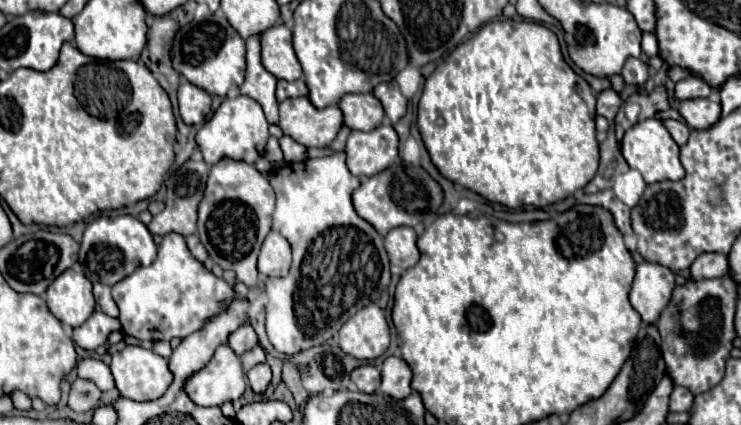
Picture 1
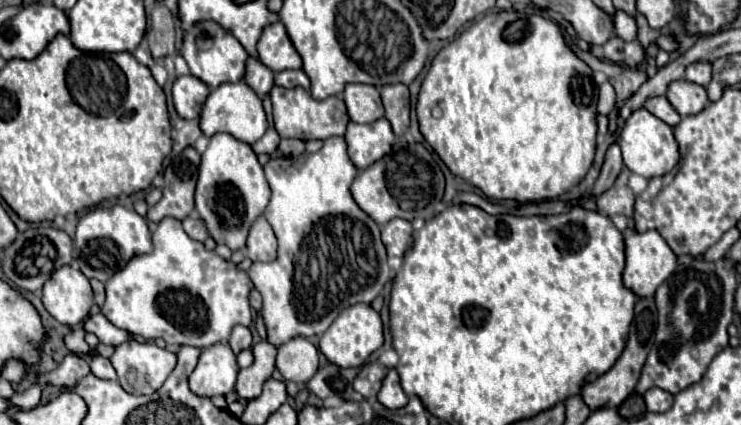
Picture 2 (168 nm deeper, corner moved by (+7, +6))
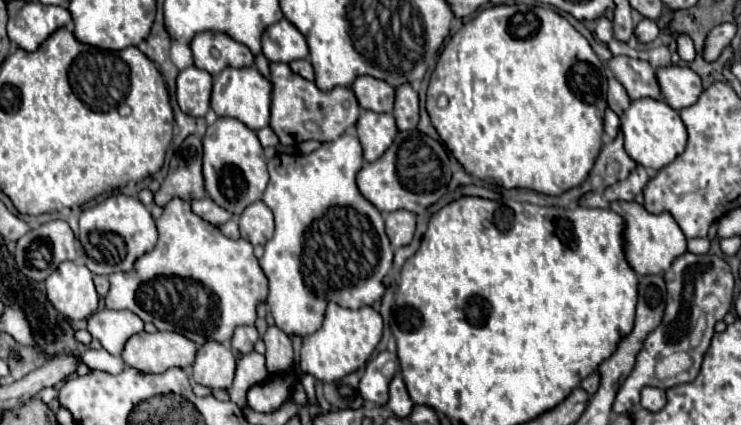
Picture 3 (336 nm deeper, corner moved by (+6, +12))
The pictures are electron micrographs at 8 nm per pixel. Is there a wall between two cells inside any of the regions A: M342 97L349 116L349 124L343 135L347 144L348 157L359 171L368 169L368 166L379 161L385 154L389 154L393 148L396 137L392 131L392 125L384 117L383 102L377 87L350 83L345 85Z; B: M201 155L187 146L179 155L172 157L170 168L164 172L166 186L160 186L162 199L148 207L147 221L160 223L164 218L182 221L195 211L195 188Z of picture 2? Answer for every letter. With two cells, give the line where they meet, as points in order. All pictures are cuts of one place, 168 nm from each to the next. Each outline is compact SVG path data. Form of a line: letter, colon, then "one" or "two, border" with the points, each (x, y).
A: two, border (383, 117), (368, 123), (349, 121)
B: one

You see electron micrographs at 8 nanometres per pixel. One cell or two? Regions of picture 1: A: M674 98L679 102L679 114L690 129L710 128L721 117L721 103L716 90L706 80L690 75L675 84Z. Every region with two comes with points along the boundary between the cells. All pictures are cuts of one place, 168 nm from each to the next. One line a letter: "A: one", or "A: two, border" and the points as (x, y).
A: two, border (715, 95), (682, 99), (679, 102)

